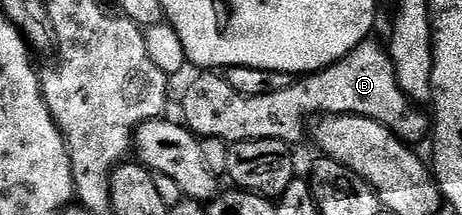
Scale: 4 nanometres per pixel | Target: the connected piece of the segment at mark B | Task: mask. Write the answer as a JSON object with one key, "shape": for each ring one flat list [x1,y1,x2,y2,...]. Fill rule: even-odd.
{"shape":[[372,40,358,43,358,47,350,50,340,61,297,80,300,81,297,85,288,85,273,93,260,93,257,97,236,93,235,87,215,72,201,72,201,77,194,78,184,93,183,124,200,139,213,137,226,143,274,139,295,143,300,137,300,117,307,113,349,113,382,123,405,143,420,141,423,137,425,140,430,133,429,114,419,113,416,110,419,108,401,92,387,48]]}

